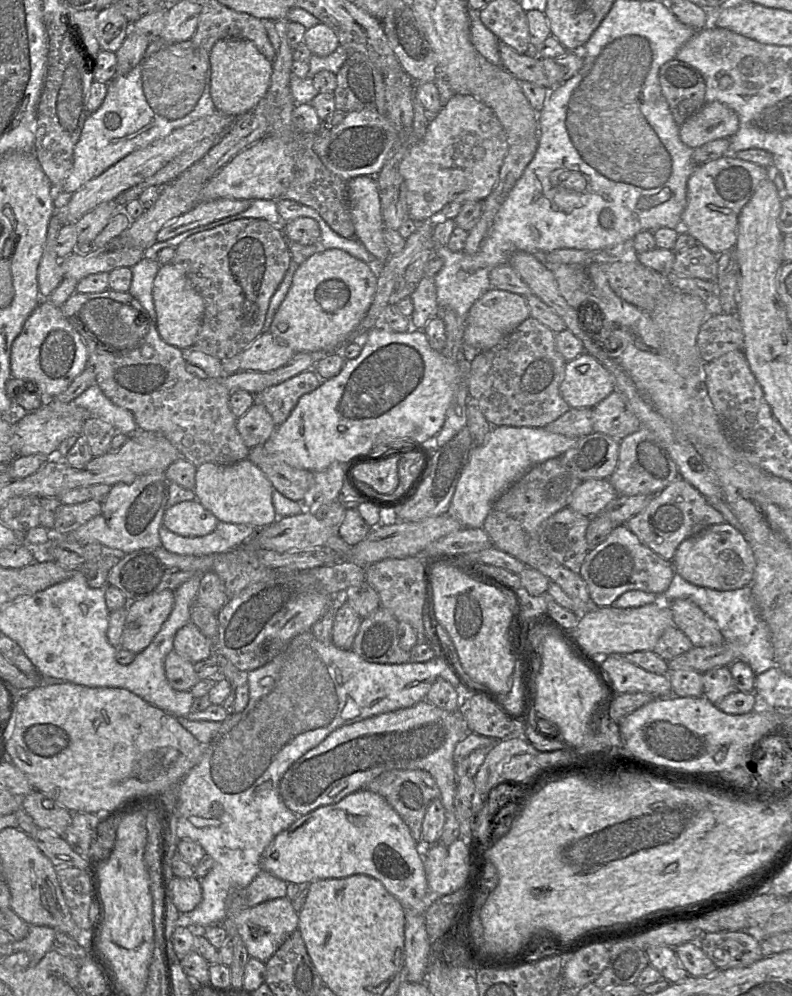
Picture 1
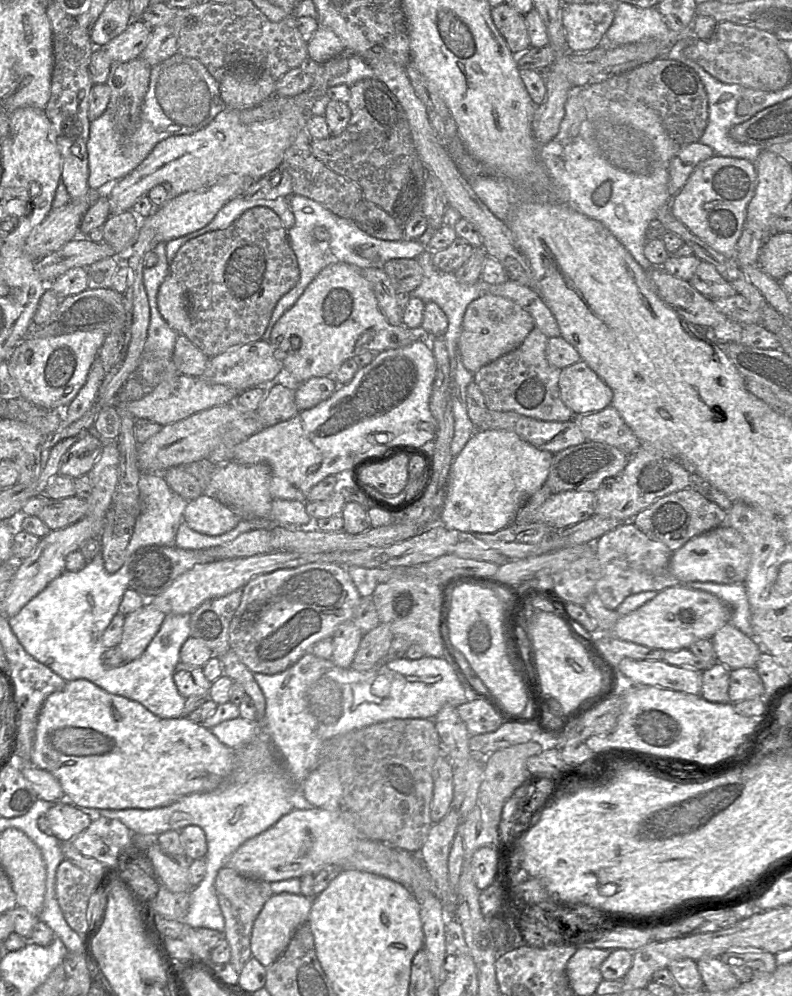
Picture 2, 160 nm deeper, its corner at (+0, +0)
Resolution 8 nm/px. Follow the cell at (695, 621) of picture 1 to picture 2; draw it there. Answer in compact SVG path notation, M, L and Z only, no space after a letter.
M727 623L710 639L716 654L716 662L729 670L754 668L762 653L756 639L749 637Z

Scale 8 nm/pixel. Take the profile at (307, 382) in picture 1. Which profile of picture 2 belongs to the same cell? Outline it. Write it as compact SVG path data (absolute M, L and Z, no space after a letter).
M313 377L300 383L295 389L295 403L299 411L304 411L327 400L337 390L333 377Z

